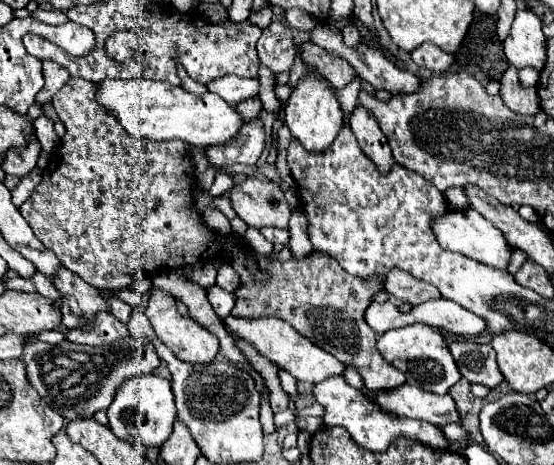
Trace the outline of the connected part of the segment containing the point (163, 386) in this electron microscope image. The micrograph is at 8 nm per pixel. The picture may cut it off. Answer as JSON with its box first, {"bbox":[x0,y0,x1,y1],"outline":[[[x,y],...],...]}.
{"bbox":[108,375,176,447],"outline":[[[138,375],[122,383],[118,387],[112,405],[108,407],[110,429],[118,439],[134,441],[144,447],[160,447],[172,433],[172,425],[176,419],[174,395],[170,391],[170,381],[158,375]]]}

